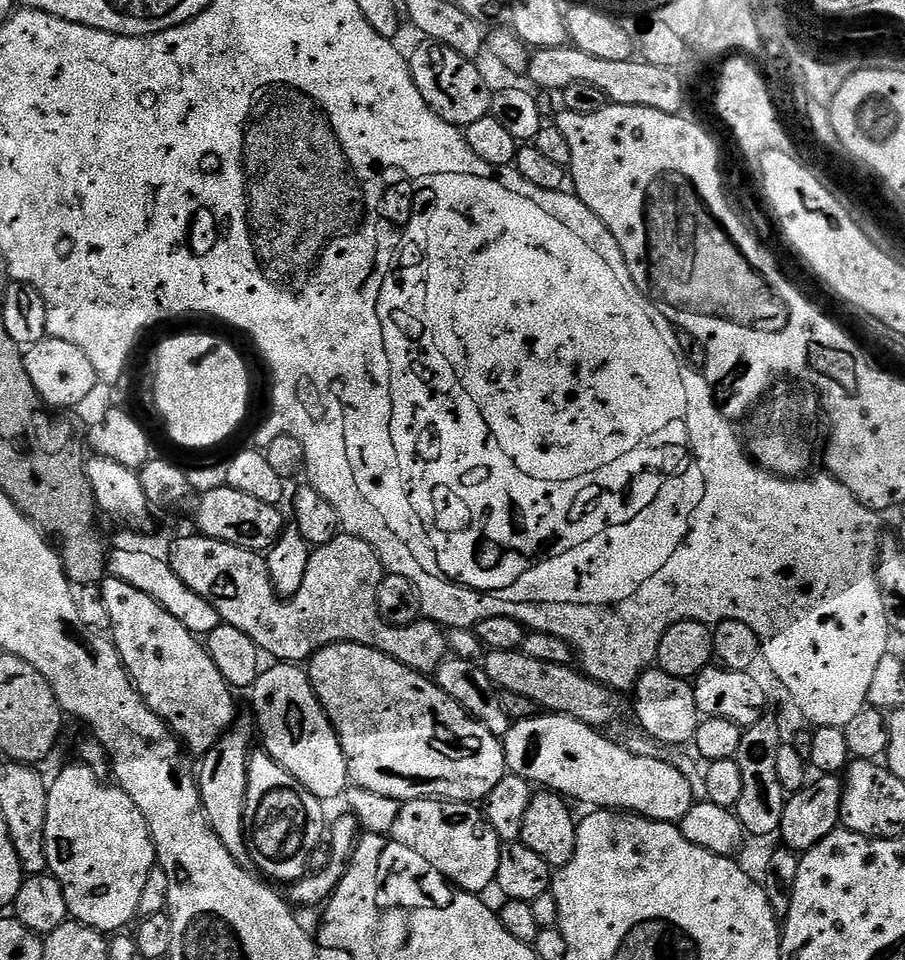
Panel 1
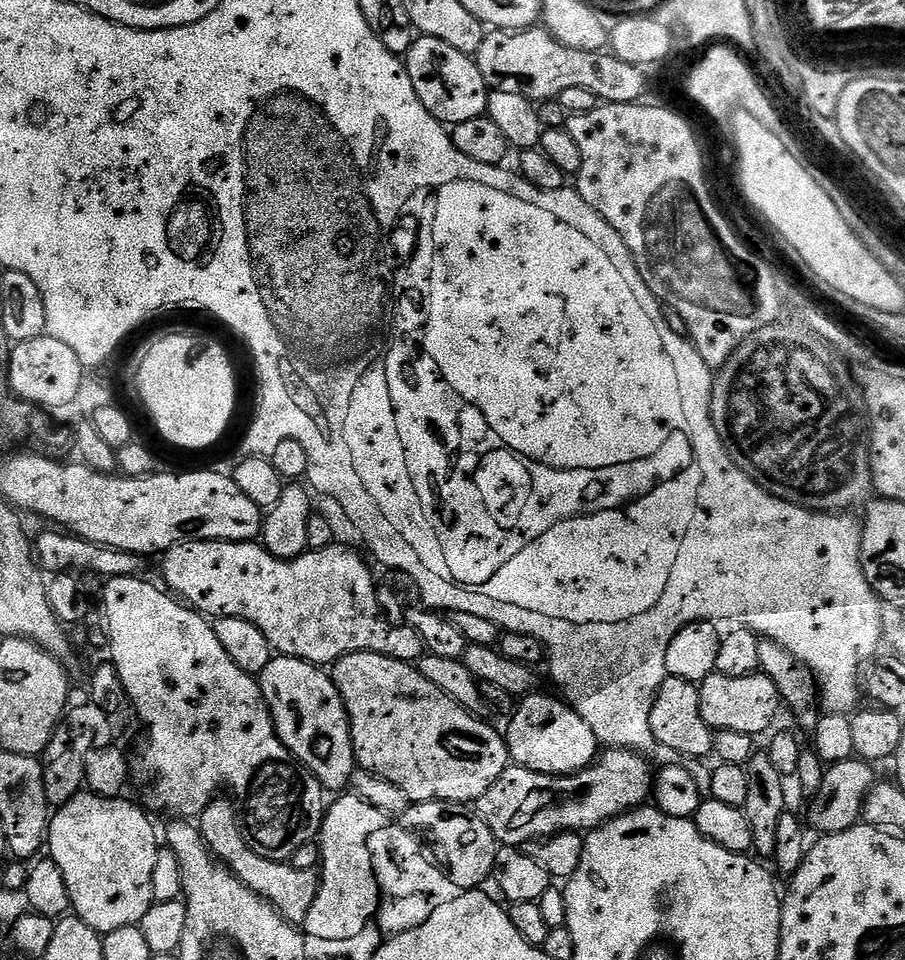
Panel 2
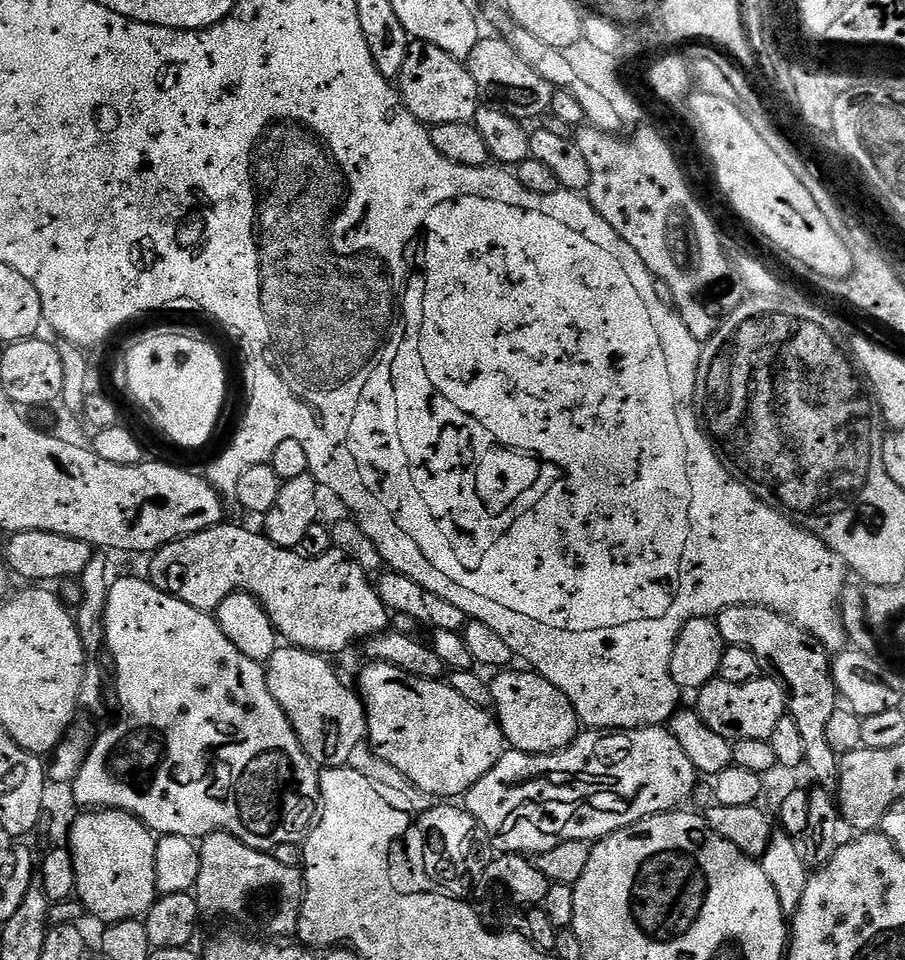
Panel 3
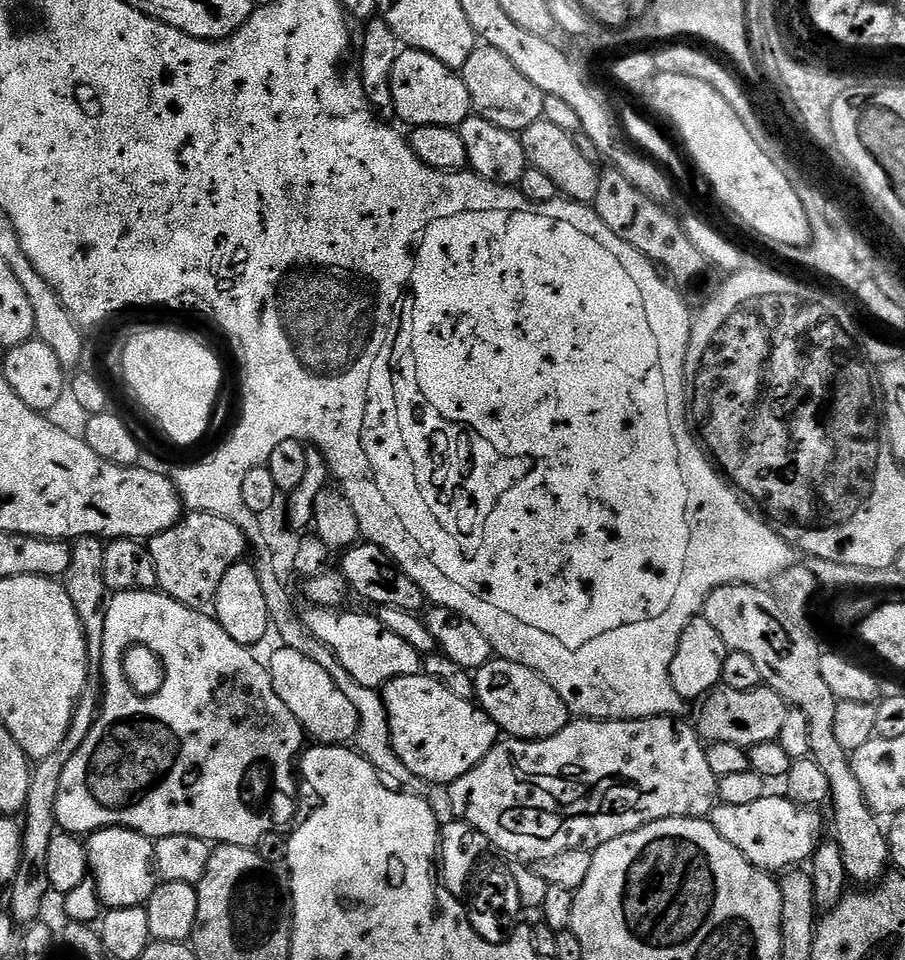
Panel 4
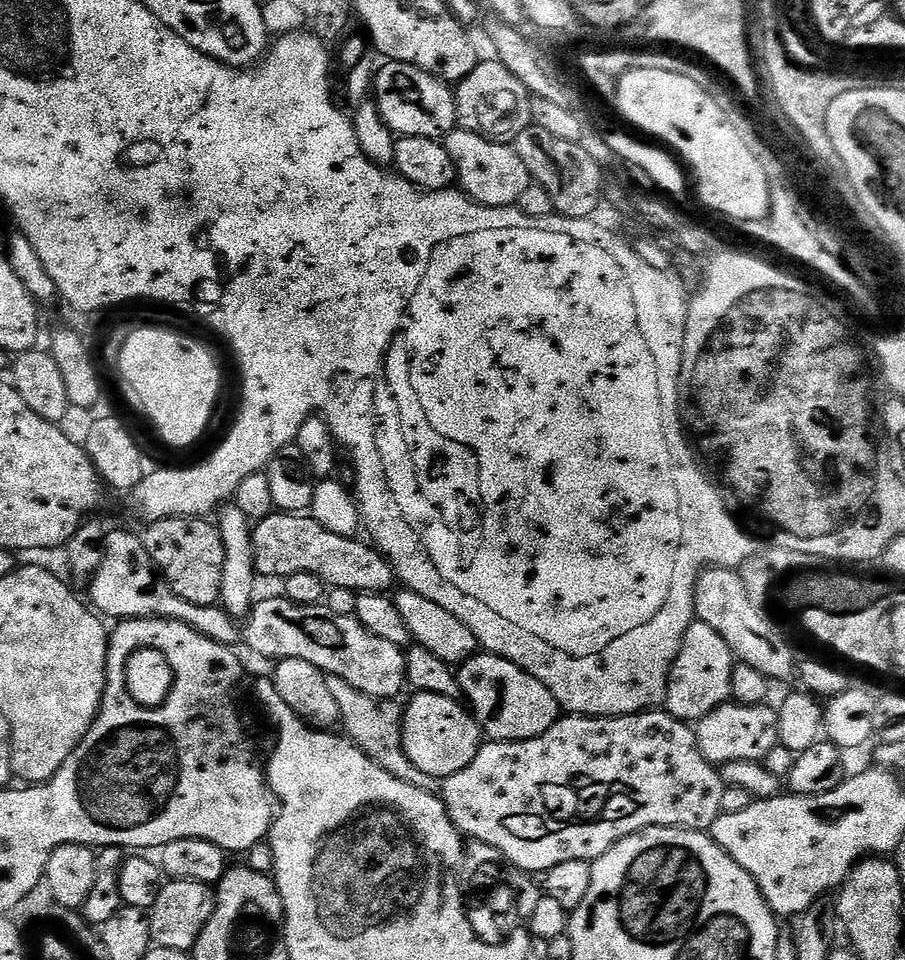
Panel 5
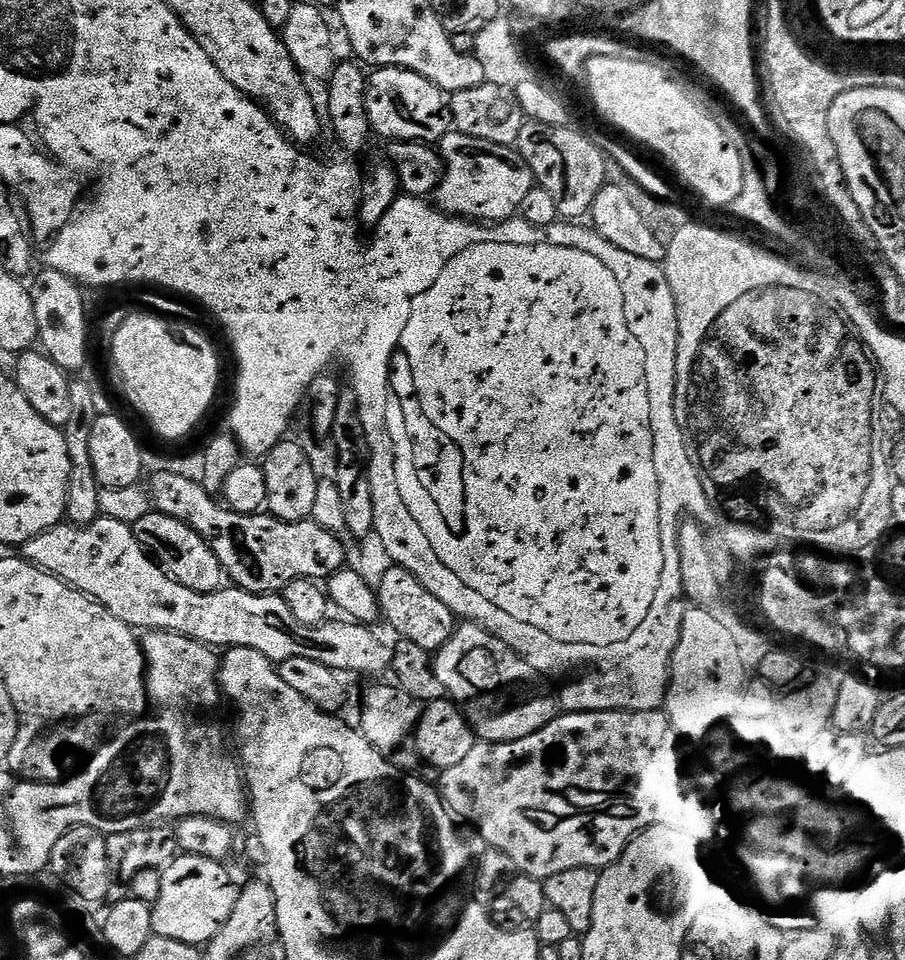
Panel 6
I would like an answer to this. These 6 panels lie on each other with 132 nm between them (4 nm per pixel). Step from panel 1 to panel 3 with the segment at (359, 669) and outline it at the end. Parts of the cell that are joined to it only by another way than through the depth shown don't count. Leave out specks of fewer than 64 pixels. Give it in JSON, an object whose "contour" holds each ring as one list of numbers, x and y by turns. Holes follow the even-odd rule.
{"contour":[[368,662,365,663,365,665,365,668,360,672,358,695,360,699,364,701,364,715,368,717,367,743,370,745,372,751,376,753,378,759,386,762,390,766,394,766,394,770,398,770,398,774,402,774,418,790,430,794,433,798,463,797,464,793,470,790,470,786,474,786,474,782,478,782,478,778,486,775,486,773,496,765,498,758,504,756,506,751,504,732,500,729,499,723,494,719,493,713,479,709,478,706,471,705,470,702,462,698,461,694,458,694,456,689,452,688,450,683,441,682,440,680,423,680,422,678,411,676,402,670,398,670,392,664]]}

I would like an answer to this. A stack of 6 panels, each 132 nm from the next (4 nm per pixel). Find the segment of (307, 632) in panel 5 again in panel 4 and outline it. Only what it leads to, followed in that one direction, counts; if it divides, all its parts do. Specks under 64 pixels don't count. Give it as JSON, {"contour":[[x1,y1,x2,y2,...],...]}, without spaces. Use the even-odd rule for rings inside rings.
{"contour":[[305,607,302,619,309,634,318,642,330,646,342,662,346,674,354,678,354,682,362,682,367,688,383,689,394,678,419,676,422,672,422,653,414,650,398,634,390,634,386,626,382,626,379,615,363,616,360,612,344,612,333,608]]}

